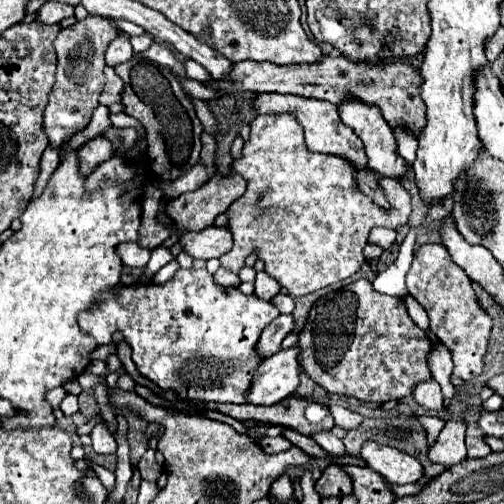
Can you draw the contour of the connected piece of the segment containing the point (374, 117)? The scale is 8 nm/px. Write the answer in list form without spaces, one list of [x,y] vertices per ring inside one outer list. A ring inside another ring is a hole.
[[[345,101],[345,105],[339,105],[339,117],[363,141],[365,151],[367,151],[367,157],[369,157],[369,167],[373,171],[377,171],[381,177],[393,177],[393,179],[399,179],[399,181],[409,173],[407,161],[397,151],[395,135],[389,129],[389,125],[385,125],[385,119],[381,117],[379,109],[373,109],[371,105],[369,107],[367,105],[361,105],[359,101]]]

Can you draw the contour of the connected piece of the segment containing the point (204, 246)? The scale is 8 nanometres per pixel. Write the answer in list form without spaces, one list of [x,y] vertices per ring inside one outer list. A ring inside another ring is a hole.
[[[205,227],[197,233],[187,233],[181,237],[183,251],[189,253],[193,259],[209,261],[213,257],[225,255],[233,247],[233,235],[227,227]]]

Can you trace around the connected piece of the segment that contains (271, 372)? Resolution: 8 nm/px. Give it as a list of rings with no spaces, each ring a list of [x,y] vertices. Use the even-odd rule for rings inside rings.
[[[299,347],[281,349],[279,353],[267,357],[253,377],[253,389],[249,389],[249,403],[253,405],[273,405],[299,387]]]

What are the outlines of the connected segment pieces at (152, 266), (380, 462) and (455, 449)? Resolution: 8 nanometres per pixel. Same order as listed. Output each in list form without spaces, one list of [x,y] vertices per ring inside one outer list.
[[[157,247],[157,249],[153,249],[151,251],[151,259],[149,259],[149,263],[147,263],[147,267],[145,267],[145,275],[153,275],[153,273],[157,273],[163,265],[167,265],[169,261],[173,261],[175,257],[171,255],[171,251],[169,251],[169,247]]]
[[[367,441],[361,449],[361,459],[365,459],[367,465],[381,473],[391,485],[417,483],[423,477],[423,465],[415,457],[393,447]]]
[[[449,411],[445,417],[445,427],[437,439],[437,443],[429,449],[429,457],[433,463],[457,465],[467,457],[465,449],[465,421]]]

